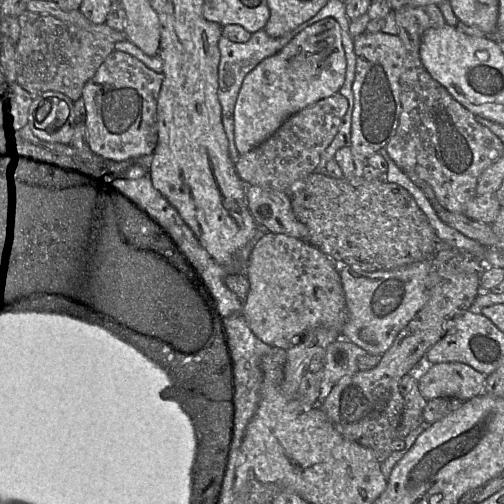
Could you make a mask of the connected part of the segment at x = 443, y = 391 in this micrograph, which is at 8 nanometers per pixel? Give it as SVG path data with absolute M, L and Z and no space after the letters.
M457 362L428 365L426 370L415 373L419 393L426 401L443 397L469 400L482 392L486 376L471 366Z

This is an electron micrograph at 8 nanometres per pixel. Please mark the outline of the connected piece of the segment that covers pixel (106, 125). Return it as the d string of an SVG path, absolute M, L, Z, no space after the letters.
M114 49L83 88L89 149L117 162L152 154L158 140L157 99L163 79L162 72L155 72L136 57Z

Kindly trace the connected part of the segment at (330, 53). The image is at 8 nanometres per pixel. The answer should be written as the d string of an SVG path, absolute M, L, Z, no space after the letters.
M324 18L295 35L279 52L263 59L244 78L234 108L234 140L240 155L268 139L293 114L339 92L346 76L346 55L338 22Z

